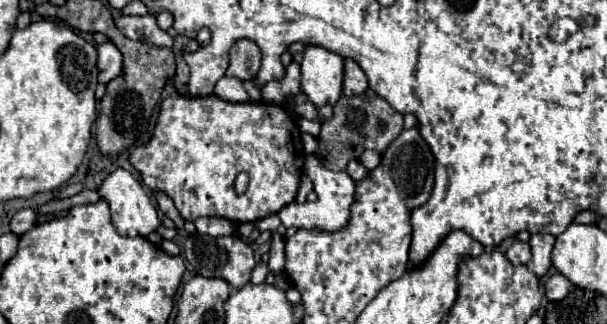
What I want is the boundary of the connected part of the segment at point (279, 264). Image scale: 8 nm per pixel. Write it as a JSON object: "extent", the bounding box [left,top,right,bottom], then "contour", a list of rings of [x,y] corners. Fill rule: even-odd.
{"extent":[269,242,285,274],"contour":[[[273,242],[269,250],[269,270],[273,274],[281,274],[285,270],[285,246],[283,242]]]}

